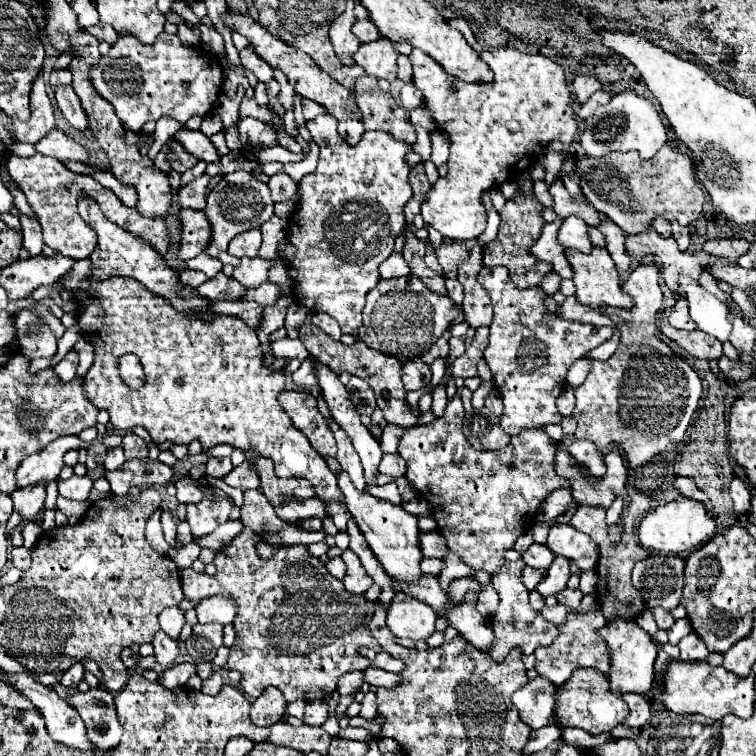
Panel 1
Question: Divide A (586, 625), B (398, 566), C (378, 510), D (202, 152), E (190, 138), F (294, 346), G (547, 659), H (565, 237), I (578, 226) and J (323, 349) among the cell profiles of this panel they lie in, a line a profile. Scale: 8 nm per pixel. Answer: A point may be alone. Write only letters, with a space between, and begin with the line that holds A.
A G
B C
D E
F
H I
J

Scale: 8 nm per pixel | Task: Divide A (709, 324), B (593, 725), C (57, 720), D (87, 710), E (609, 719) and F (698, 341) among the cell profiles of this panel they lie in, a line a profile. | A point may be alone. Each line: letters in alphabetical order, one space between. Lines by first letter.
A
B E
C
D
F

